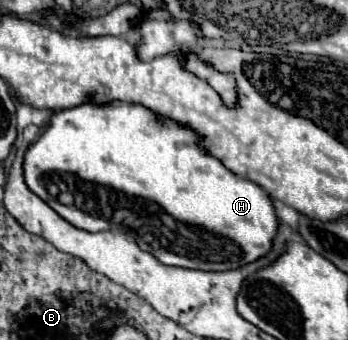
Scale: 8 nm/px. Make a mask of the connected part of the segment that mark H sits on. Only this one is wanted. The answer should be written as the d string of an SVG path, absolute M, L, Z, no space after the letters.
M92 100L74 106L74 108L66 108L66 110L58 110L50 116L48 124L44 126L44 130L40 132L38 140L34 144L28 146L26 154L24 154L24 180L26 186L40 196L54 212L58 212L66 222L70 222L72 226L86 230L86 232L100 232L100 230L116 230L122 228L126 232L126 236L134 238L136 244L144 250L150 252L152 256L156 256L162 264L168 266L180 266L180 268L194 268L194 270L206 270L206 272L220 272L220 270L236 270L248 262L258 260L260 256L270 252L272 246L272 238L276 234L278 228L278 218L274 212L274 206L268 198L268 194L254 182L244 180L236 174L232 174L228 168L222 166L220 160L216 160L214 156L208 156L200 144L198 144L198 136L186 128L180 126L178 122L172 120L164 120L158 118L154 112L146 110L140 104L126 104L126 102L108 102L108 104L96 104Z

